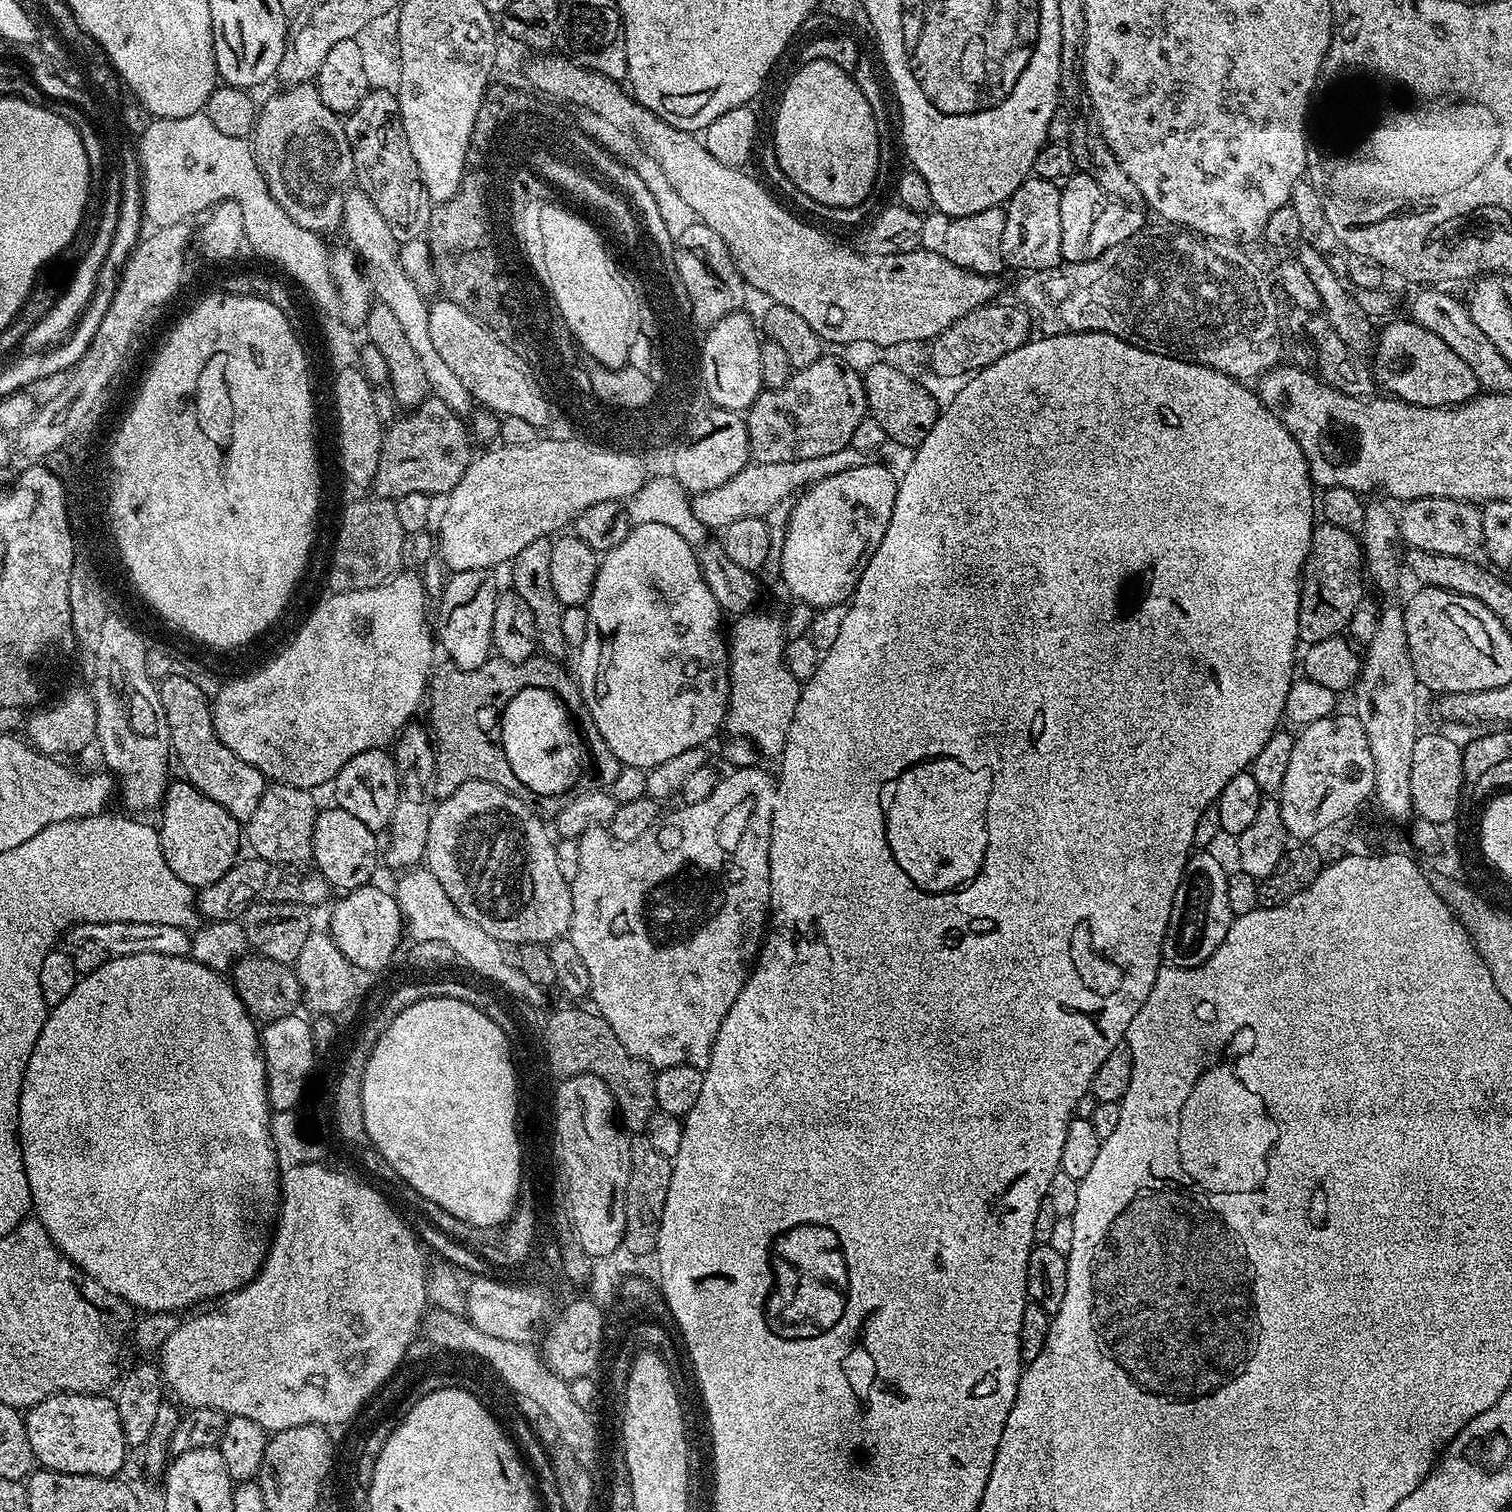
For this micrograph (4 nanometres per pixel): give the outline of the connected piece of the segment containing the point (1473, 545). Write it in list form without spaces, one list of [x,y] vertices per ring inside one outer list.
[[[1423,496],[1407,501],[1401,508],[1404,509],[1398,512],[1400,538],[1408,548],[1467,557],[1481,551],[1484,542],[1482,514],[1473,501]]]

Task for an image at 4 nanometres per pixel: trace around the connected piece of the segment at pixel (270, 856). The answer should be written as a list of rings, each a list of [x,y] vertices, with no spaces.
[[[269,783],[264,789],[262,798],[254,814],[246,821],[246,844],[253,848],[255,855],[266,862],[304,866],[312,860],[312,839],[314,838],[314,822],[318,805],[311,791],[307,788],[295,788],[289,784]]]

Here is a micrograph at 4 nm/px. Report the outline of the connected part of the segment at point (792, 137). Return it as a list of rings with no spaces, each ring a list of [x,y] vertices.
[[[810,60],[801,63],[801,68],[788,80],[788,85],[784,88],[784,93],[780,96],[780,105],[776,108],[776,160],[780,163],[780,168],[809,196],[812,200],[817,200],[820,204],[825,204],[828,208],[835,210],[852,210],[855,204],[860,204],[872,192],[872,183],[876,180],[876,171],[880,168],[880,132],[876,129],[876,116],[872,113],[872,104],[868,101],[868,96],[856,85],[856,76],[853,73],[842,70],[834,66],[834,62],[825,60]]]

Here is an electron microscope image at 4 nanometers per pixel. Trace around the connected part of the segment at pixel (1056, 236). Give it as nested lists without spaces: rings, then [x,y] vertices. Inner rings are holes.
[[[1029,175],[1014,190],[1004,208],[1004,229],[1000,255],[1009,269],[1021,268],[1021,273],[1041,272],[1062,263],[1062,210],[1060,184]]]

